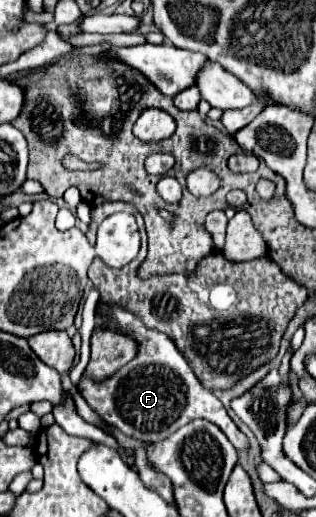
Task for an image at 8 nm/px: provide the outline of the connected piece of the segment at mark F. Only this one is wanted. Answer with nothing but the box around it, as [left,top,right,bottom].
[77,302,247,450]

